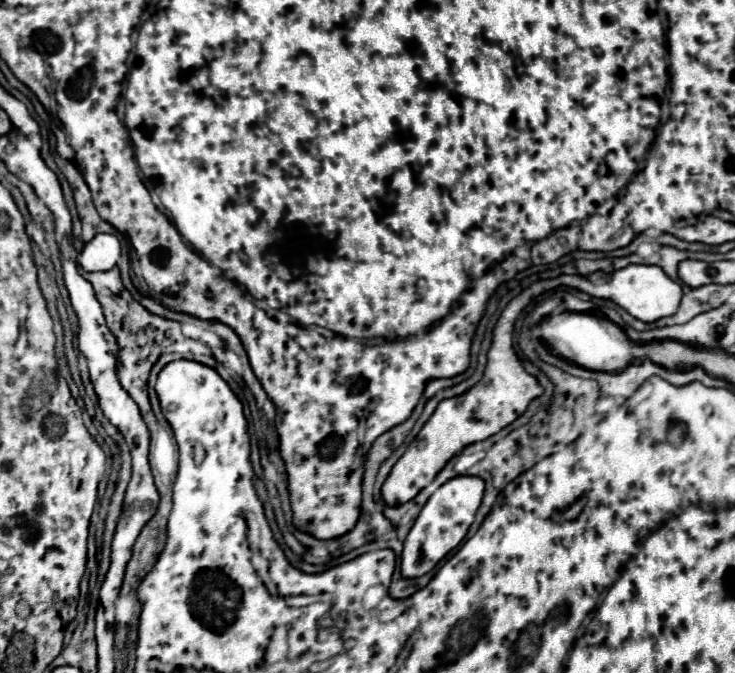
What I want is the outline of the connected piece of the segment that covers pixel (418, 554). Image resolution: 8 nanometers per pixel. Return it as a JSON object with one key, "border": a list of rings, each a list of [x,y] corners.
{"border":[[[455,476],[447,480],[435,494],[431,494],[421,514],[417,516],[409,536],[405,538],[405,548],[401,554],[401,574],[405,578],[419,578],[431,572],[445,554],[449,554],[453,548],[461,544],[481,504],[483,488],[485,488],[485,482],[481,478]]]}

